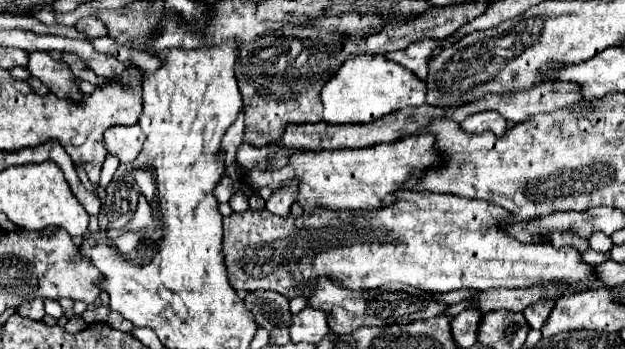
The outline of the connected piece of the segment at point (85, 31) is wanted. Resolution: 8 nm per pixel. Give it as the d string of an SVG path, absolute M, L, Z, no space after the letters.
M92 17L80 19L74 27L76 27L76 31L82 33L84 39L88 39L88 41L94 41L94 39L98 39L98 37L106 37L106 35L108 35L106 25L102 25L100 19L92 19Z

